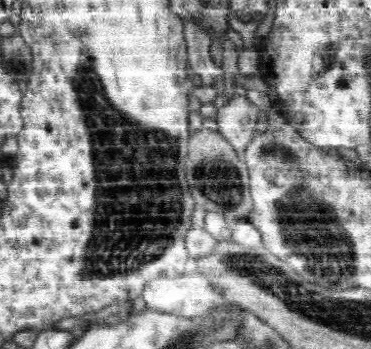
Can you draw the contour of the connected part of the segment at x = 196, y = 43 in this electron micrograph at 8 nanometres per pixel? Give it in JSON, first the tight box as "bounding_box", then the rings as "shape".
{"bounding_box":[183,18,223,86],"shape":[[[189,18],[183,22],[184,37],[188,48],[188,66],[193,68],[193,72],[199,76],[202,86],[212,86],[217,78],[223,80],[222,67],[215,65],[211,59],[212,39],[200,29],[194,20]]]}

